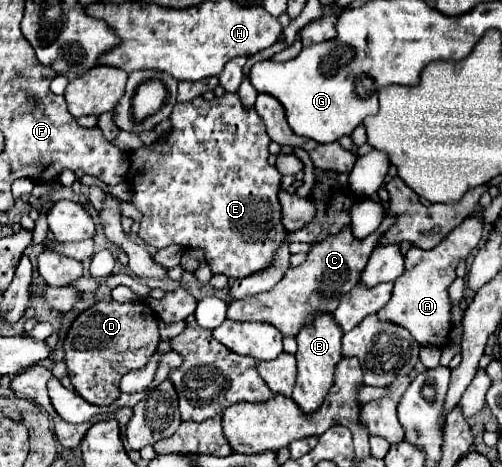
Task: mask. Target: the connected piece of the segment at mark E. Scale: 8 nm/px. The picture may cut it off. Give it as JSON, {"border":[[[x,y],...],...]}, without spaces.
{"border":[[[226,92],[224,96],[216,96],[214,100],[204,100],[202,96],[192,100],[192,102],[184,102],[184,104],[176,104],[172,114],[172,132],[148,146],[142,146],[134,152],[128,154],[130,160],[130,170],[128,170],[128,184],[132,186],[132,204],[140,210],[142,220],[140,220],[140,232],[138,236],[142,238],[144,244],[154,246],[154,248],[164,248],[170,244],[184,244],[184,246],[192,246],[192,248],[204,248],[206,250],[206,262],[212,268],[212,274],[226,274],[226,276],[234,276],[234,278],[244,278],[248,274],[254,274],[256,270],[262,270],[264,266],[268,266],[270,258],[272,258],[272,250],[276,250],[280,246],[280,242],[284,240],[286,230],[280,226],[280,204],[278,204],[278,192],[280,192],[280,178],[282,174],[268,164],[268,134],[264,130],[264,122],[260,122],[260,116],[256,114],[254,108],[244,108],[240,102],[240,96],[236,92]]]}

